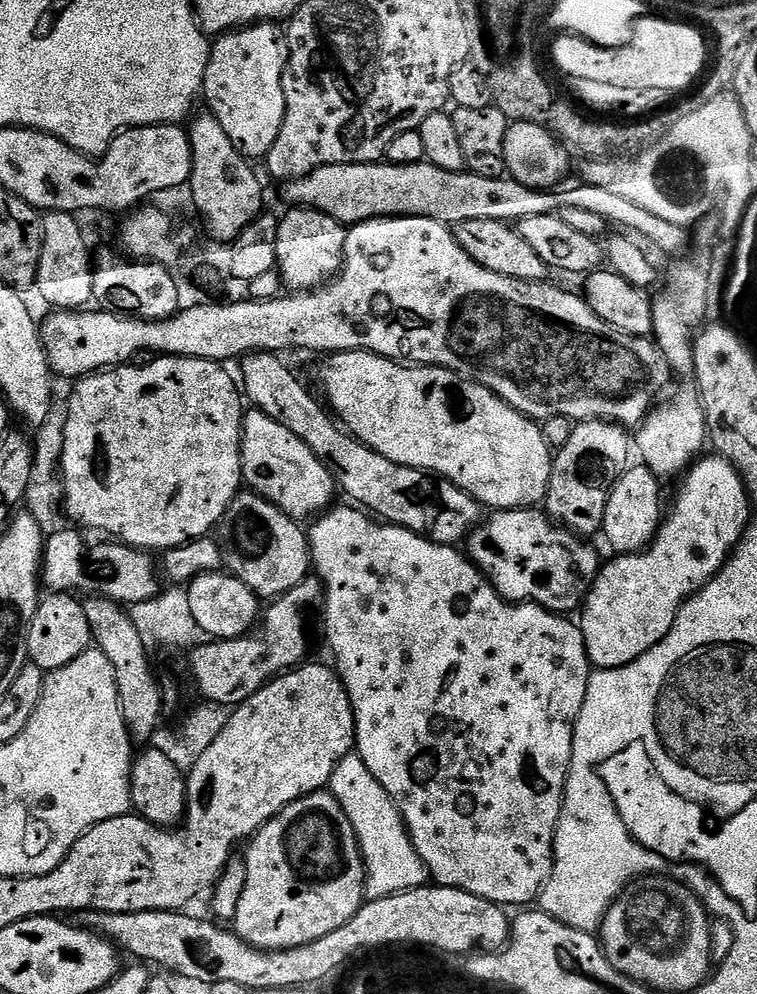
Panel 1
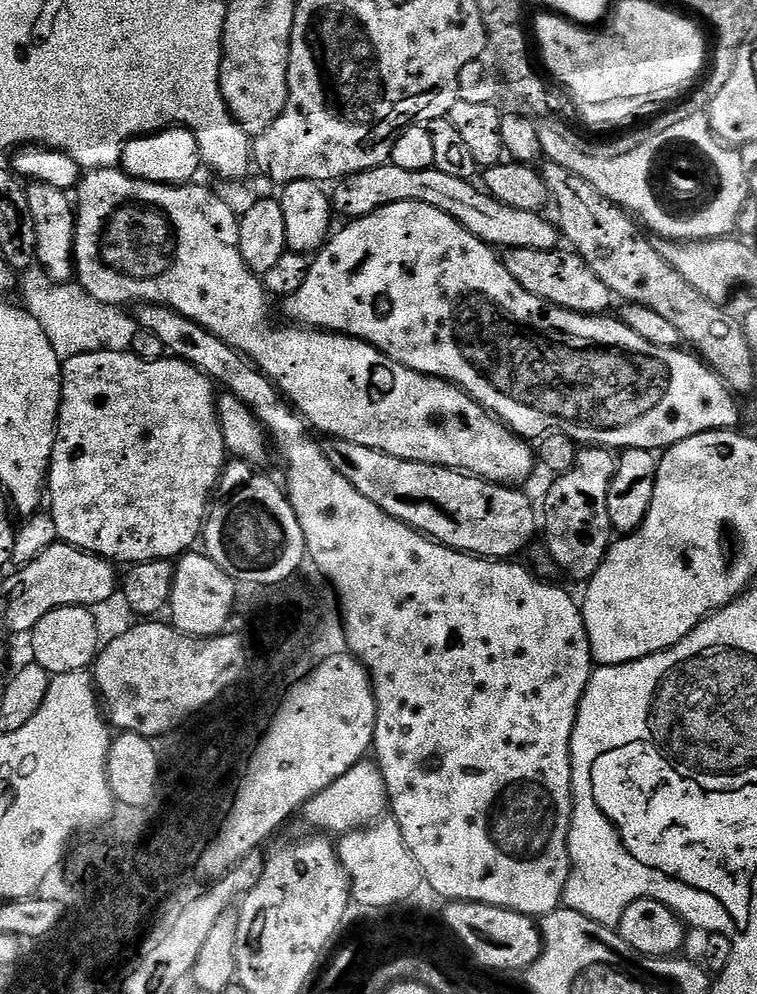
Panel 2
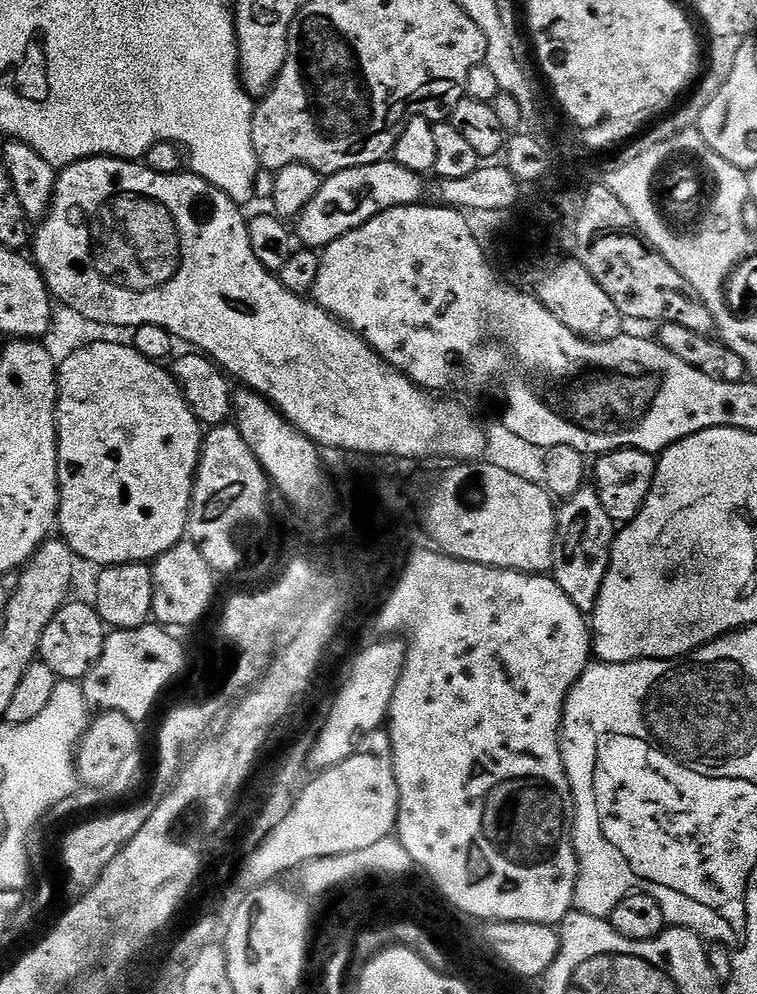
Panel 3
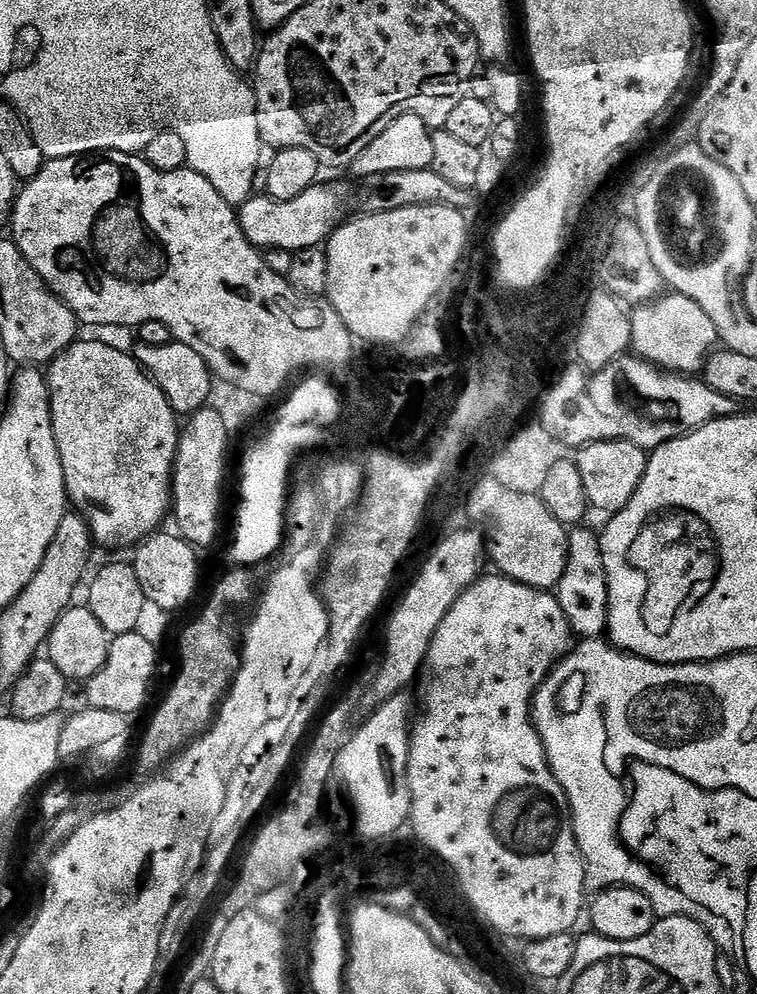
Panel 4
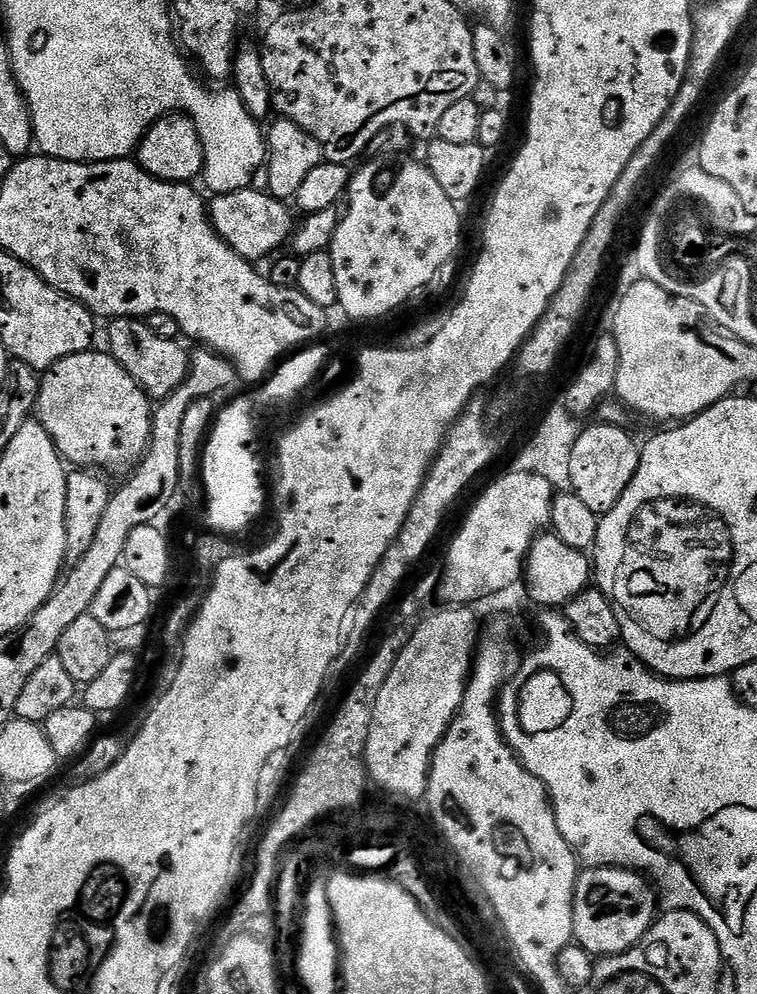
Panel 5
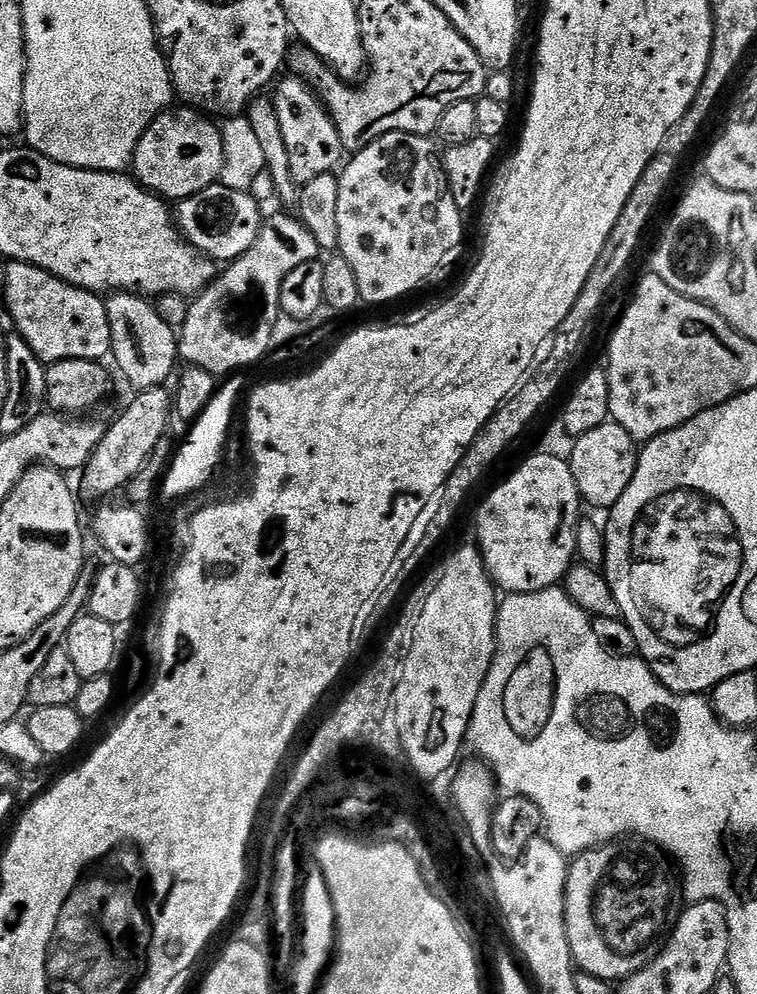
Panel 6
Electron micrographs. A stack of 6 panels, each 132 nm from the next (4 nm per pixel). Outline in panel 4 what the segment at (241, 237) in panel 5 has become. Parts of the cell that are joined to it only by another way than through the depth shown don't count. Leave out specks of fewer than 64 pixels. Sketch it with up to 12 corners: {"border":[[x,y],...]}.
{"border":[[317,182],[298,198],[253,195],[240,228],[261,250],[318,248],[344,196]]}

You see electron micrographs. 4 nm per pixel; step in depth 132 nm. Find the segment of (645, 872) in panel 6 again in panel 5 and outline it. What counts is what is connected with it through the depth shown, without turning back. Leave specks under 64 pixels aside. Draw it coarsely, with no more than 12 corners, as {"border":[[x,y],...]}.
{"border":[[628,868],[576,878],[575,943],[594,958],[639,944],[658,893]]}

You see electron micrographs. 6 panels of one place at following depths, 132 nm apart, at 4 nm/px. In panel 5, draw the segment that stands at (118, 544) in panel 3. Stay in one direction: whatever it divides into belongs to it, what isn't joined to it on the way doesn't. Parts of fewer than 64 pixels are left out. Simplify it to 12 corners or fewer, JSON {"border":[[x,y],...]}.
{"border":[[104,350],[40,376],[35,415],[69,465],[135,472],[154,404]]}

